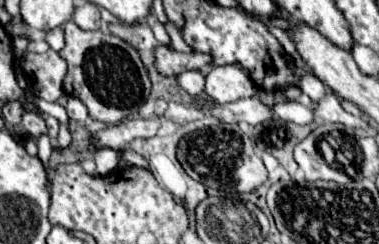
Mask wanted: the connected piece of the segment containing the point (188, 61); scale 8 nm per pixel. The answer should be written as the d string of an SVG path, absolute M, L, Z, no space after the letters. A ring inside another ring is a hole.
M165 46L155 48L155 68L161 76L177 76L185 70L201 70L211 62L209 54L193 52L181 54L177 50L167 50Z

